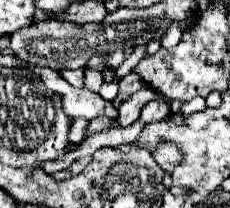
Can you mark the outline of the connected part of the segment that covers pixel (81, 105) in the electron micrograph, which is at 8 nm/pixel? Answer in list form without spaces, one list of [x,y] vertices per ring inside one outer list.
[[[31,68],[31,70],[39,74],[39,78],[45,82],[47,88],[51,88],[55,94],[61,96],[63,110],[67,112],[67,116],[87,118],[87,120],[99,116],[117,118],[117,108],[109,100],[103,100],[97,92],[73,88],[67,80],[59,76],[59,72],[51,68]]]

